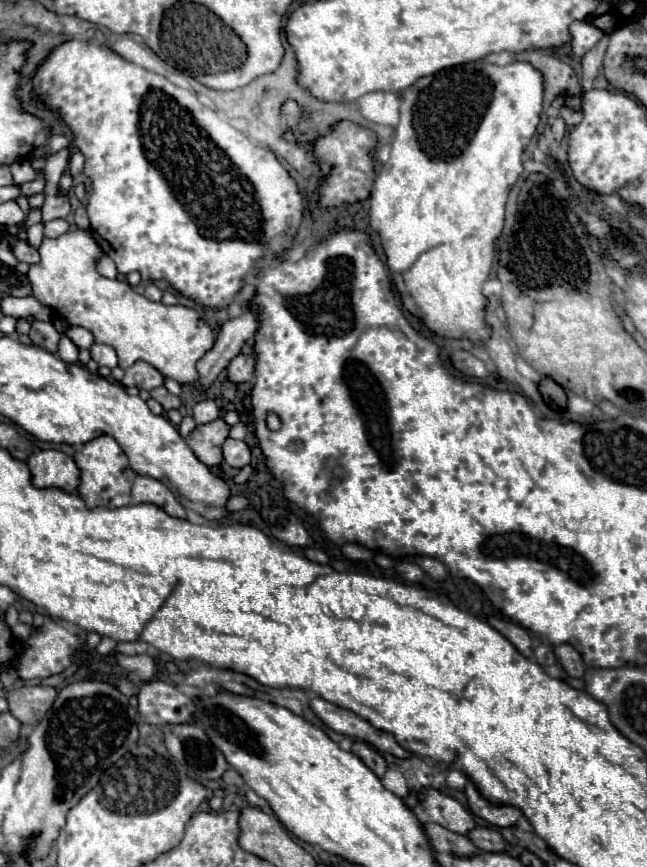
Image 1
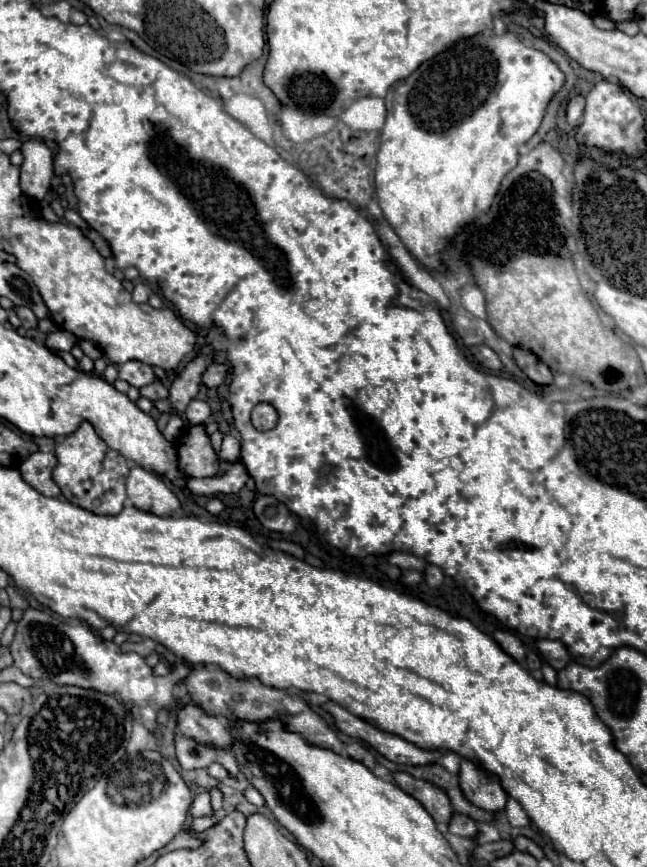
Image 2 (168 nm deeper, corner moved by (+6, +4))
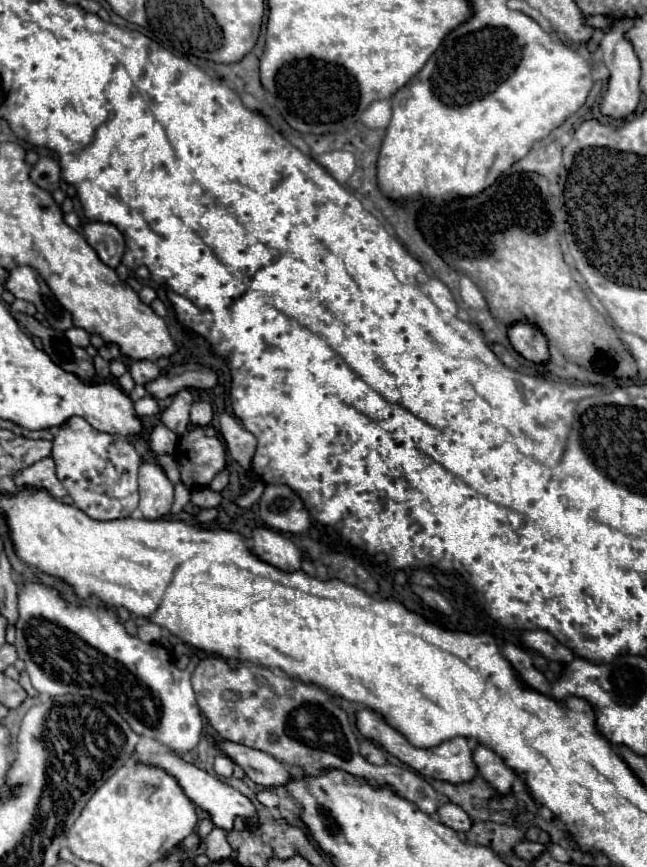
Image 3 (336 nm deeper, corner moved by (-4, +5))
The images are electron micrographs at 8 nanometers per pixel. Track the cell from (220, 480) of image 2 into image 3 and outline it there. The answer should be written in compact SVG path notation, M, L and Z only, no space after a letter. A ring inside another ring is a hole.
M200 488L192 492L192 504L198 508L216 508L222 496L218 492L210 492L208 488Z

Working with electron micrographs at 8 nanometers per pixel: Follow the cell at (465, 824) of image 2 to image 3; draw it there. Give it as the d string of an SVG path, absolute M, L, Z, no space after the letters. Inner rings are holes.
M452 802L442 804L436 814L440 816L440 822L442 822L444 826L448 826L448 828L452 828L452 830L456 830L456 832L466 832L466 830L470 830L470 826L472 826L472 820L468 818L468 814L466 814L460 806L456 806L456 804L452 804Z

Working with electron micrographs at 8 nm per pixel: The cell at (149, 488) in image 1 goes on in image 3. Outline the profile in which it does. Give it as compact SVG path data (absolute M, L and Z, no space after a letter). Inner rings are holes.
M148 462L140 464L138 492L140 492L138 508L144 518L158 520L170 514L174 502L174 486L158 464Z

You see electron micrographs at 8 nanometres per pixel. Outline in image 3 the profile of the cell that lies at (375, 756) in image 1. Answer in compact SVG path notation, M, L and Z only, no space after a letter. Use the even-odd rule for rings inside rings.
M362 740L362 742L360 742L360 752L362 752L362 756L364 756L370 764L386 764L384 752L382 752L380 746L374 744L372 740Z

